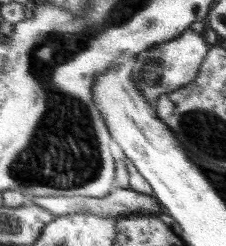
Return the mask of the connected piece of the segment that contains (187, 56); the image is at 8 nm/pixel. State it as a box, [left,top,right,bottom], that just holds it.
[131,27,209,103]

